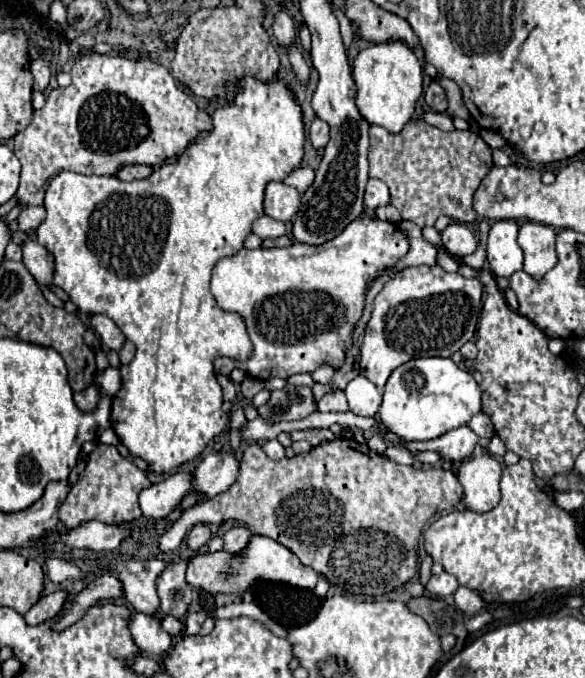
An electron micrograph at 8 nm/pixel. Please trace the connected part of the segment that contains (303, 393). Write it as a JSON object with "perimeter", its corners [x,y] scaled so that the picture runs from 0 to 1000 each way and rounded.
{"perimeter":[[[489,568],[479,577],[465,577],[458,594],[441,600],[441,612],[458,624],[509,621],[540,606],[540,591],[530,571]]]}

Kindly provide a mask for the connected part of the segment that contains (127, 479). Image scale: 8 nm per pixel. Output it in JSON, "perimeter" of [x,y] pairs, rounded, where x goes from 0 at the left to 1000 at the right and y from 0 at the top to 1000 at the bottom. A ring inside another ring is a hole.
{"perimeter":[[[164,656],[150,677],[154,680],[147,683],[133,712],[120,721],[113,739],[103,748],[103,768],[123,780],[154,765],[178,771],[219,771],[239,765],[243,757],[236,748],[236,727],[260,715],[253,701],[239,695],[226,680],[209,674],[195,656]]]}

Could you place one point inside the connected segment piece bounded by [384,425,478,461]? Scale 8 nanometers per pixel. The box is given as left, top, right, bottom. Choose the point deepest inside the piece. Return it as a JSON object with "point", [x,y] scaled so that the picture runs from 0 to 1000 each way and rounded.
{"point":[779,656]}

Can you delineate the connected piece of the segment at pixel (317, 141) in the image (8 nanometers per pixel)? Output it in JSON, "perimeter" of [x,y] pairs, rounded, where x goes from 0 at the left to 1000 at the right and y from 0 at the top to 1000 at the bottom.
{"perimeter":[[[537,176],[530,184],[530,208],[537,214],[537,220],[550,220],[561,208],[564,208],[564,187],[561,181],[554,181],[550,176]]]}

